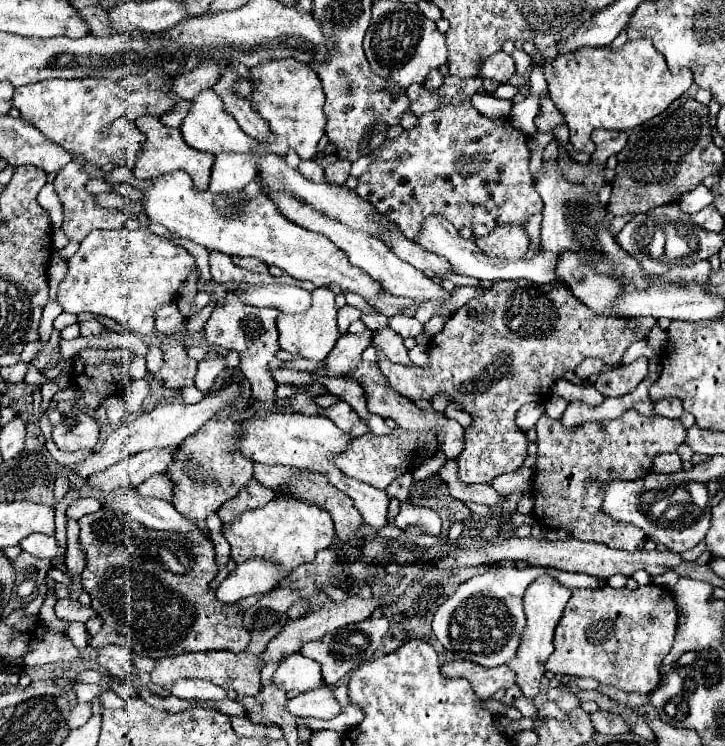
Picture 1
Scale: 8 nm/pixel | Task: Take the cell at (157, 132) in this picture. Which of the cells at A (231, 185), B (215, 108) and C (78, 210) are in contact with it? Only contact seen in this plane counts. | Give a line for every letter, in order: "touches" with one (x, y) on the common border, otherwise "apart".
A: touches (211, 172)
B: touches (192, 146)
C: apart

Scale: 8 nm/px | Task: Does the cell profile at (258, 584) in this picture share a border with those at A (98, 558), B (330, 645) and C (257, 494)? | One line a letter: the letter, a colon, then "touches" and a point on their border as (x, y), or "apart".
A: touches (221, 602)
B: apart
C: apart

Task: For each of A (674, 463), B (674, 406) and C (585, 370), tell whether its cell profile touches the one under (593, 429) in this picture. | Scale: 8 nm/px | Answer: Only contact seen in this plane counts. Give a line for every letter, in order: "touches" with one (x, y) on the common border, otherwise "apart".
A: touches (660, 454)
B: touches (667, 417)
C: apart

